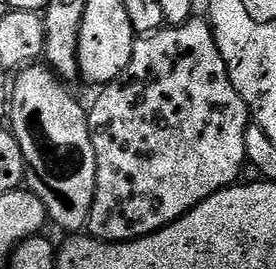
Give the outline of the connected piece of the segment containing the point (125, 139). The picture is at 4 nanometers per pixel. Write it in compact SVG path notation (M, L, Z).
M193 16L180 26L165 25L153 34L137 37L136 43L132 45L130 64L126 64L124 71L97 94L100 95L97 96L92 110L90 106L87 111L90 144L94 144L96 161L96 187L86 227L91 237L99 238L101 242L133 242L135 238L144 238L147 234L158 232L162 227L169 226L193 210L202 200L233 185L239 179L236 177L239 176L240 169L245 169L244 136L250 124L248 105L244 103L242 96L238 96L228 75L226 60L222 60L222 52L218 52L211 25L203 17Z

